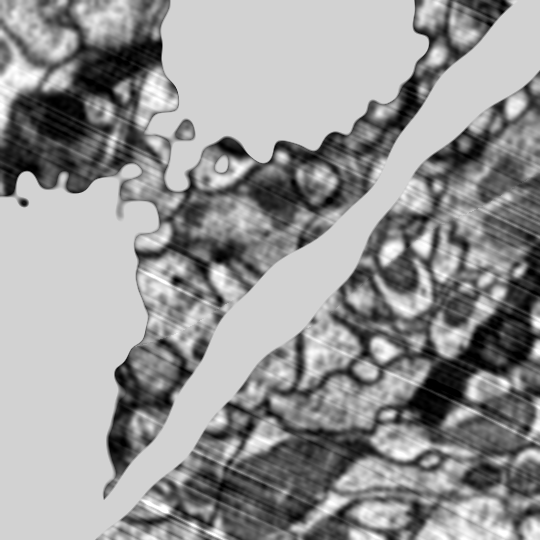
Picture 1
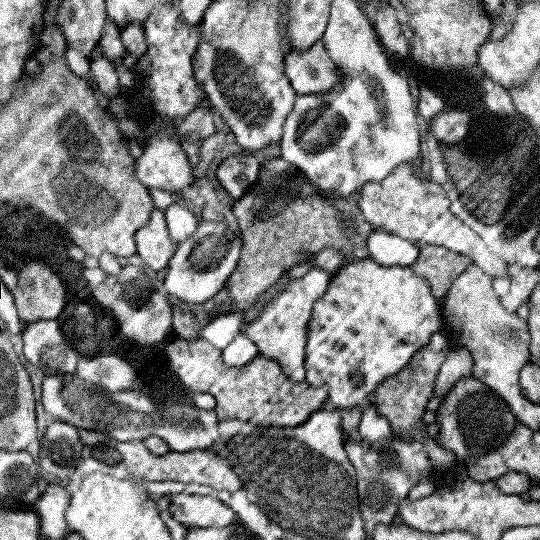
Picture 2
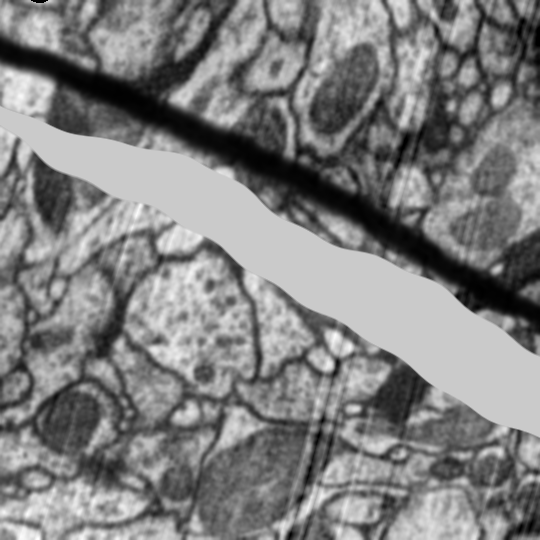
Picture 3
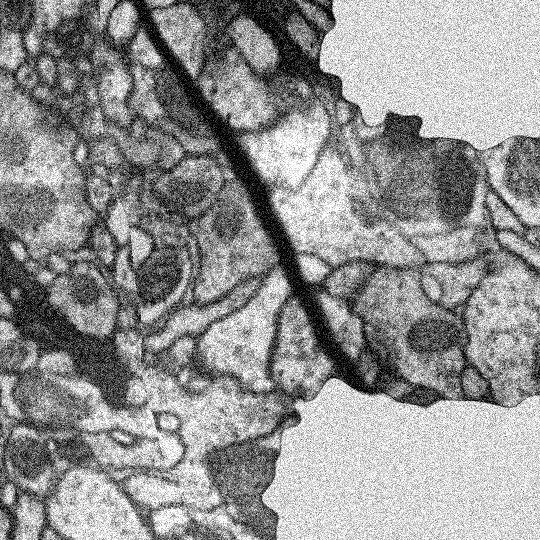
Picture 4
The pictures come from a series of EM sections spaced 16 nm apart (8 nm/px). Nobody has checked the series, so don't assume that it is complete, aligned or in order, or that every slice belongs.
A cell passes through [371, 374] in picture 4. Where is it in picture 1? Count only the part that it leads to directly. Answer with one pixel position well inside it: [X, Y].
[154, 366]

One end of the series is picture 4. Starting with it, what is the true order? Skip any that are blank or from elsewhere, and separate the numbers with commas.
4, 1, 3, 2

